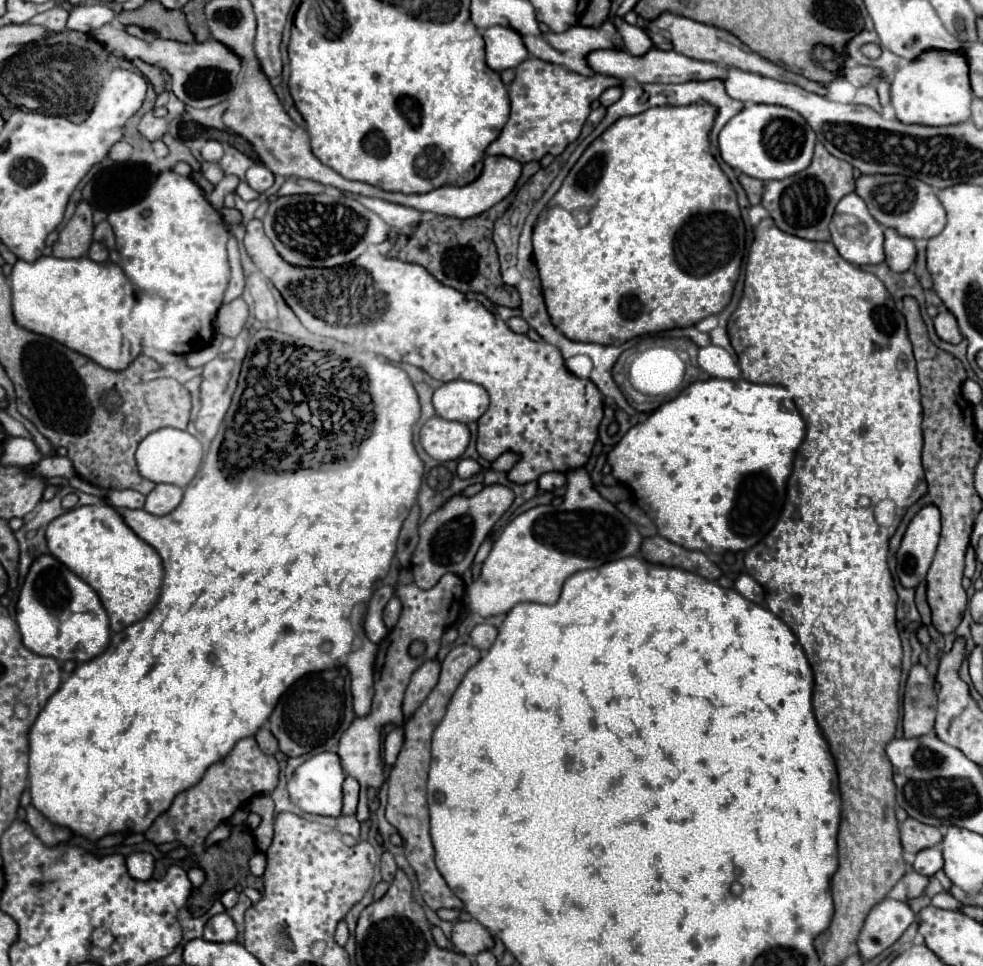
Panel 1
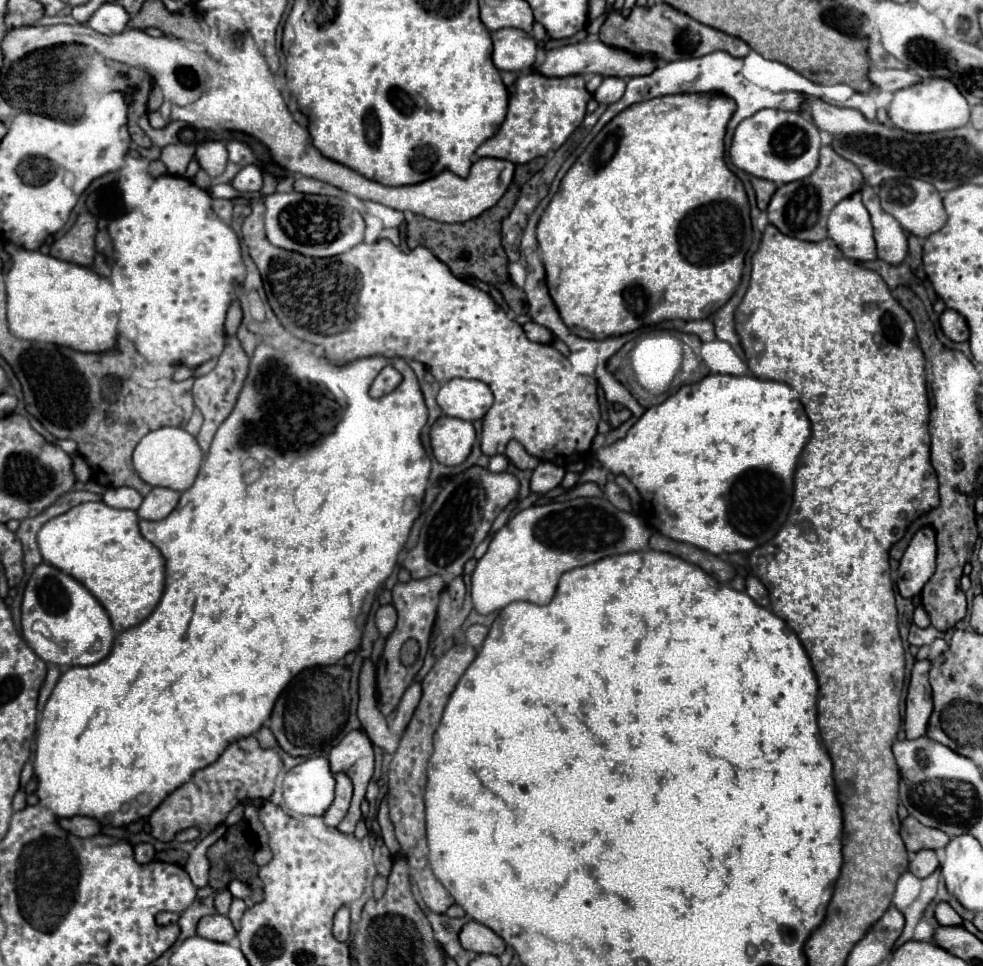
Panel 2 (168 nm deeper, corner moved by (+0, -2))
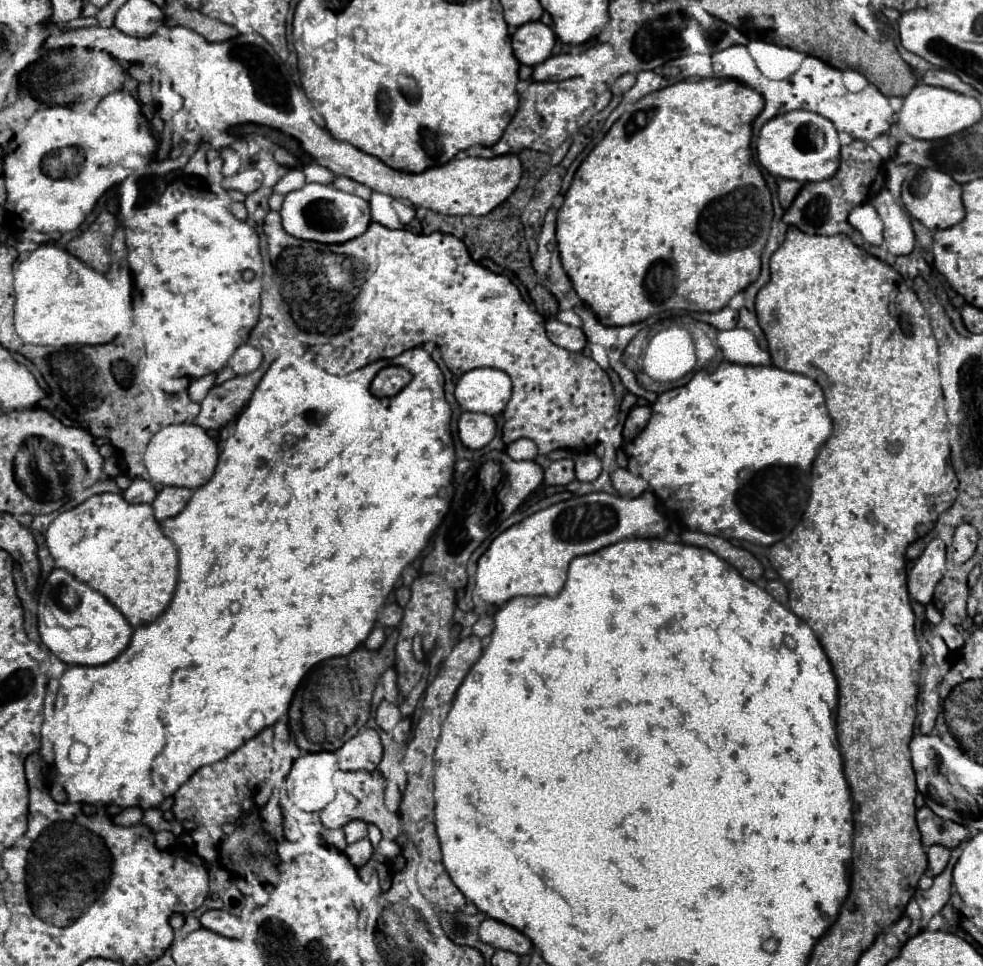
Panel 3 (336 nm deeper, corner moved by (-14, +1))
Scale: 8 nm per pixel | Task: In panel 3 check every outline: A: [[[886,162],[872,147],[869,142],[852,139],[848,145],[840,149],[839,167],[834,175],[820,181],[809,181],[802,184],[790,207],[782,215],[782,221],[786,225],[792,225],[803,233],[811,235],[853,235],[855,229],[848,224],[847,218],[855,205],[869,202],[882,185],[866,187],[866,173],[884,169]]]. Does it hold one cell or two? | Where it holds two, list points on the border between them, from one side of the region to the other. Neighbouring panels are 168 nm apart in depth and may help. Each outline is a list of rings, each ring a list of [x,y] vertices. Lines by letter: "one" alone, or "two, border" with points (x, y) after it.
A: one

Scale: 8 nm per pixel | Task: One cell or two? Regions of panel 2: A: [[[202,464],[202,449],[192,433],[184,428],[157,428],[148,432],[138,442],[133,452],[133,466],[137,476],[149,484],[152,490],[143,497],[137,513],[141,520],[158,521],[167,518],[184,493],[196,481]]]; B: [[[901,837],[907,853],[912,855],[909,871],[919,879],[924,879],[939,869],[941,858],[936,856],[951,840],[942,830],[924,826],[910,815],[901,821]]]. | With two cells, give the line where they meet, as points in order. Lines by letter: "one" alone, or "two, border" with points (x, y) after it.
A: two, border (152, 487), (169, 487), (181, 492)
B: two, border (938, 852), (933, 849), (923, 848), (911, 854)

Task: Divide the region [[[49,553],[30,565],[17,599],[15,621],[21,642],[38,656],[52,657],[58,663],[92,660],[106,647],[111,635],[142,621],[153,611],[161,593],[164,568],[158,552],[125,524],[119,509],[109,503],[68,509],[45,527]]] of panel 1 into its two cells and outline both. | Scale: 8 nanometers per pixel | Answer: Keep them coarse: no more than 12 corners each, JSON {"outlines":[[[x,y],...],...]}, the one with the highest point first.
{"outlines":[[[109,503],[45,527],[49,554],[88,583],[112,634],[161,593],[158,552]],[[49,553],[14,617],[23,646],[61,664],[109,647],[106,609]]]}

